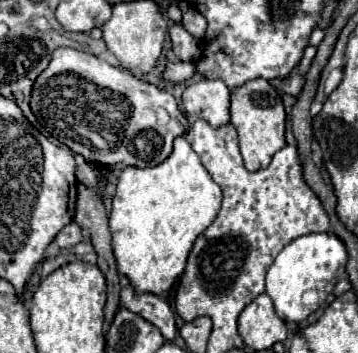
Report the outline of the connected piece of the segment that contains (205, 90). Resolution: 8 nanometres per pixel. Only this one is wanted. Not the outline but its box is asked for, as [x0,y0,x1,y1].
[183,80,231,128]

